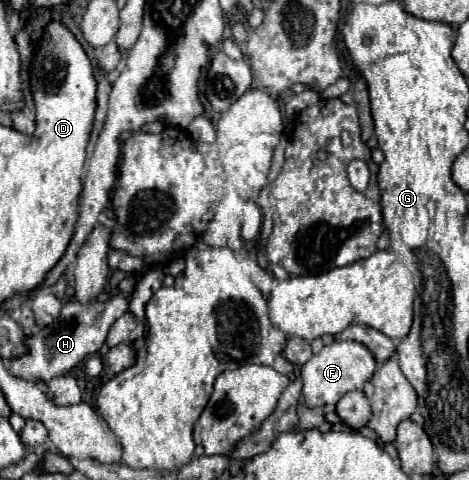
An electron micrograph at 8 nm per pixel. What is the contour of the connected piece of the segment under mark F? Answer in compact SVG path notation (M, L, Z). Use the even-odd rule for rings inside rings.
M339 342L323 346L319 354L313 354L309 362L301 366L303 380L303 404L307 408L317 408L325 404L337 404L339 398L351 390L363 390L363 384L371 380L377 362L373 354L359 342Z

